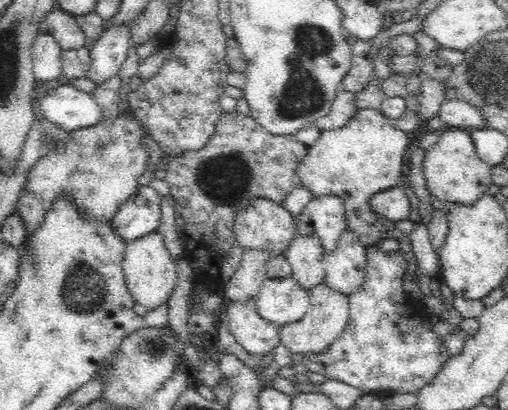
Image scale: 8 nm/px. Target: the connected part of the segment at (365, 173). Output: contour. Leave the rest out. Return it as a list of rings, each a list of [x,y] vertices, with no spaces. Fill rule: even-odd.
[[[359,109],[344,127],[321,132],[318,141],[298,163],[296,180],[313,197],[337,195],[345,206],[346,230],[355,233],[366,247],[384,239],[399,239],[401,235],[395,223],[374,213],[368,201],[377,193],[400,186],[406,172],[410,142],[411,134],[394,126],[380,109]]]

